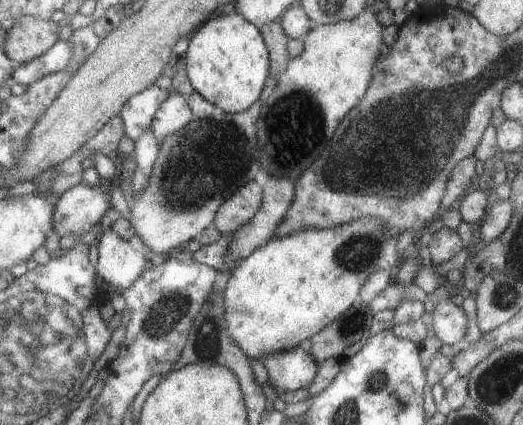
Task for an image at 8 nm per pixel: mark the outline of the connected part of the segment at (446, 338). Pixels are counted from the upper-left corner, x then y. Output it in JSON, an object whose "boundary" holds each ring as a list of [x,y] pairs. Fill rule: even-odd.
{"boundary":[[[449,299],[445,302],[437,302],[436,308],[430,311],[430,314],[433,318],[430,327],[442,344],[464,343],[468,317],[459,300]]]}

